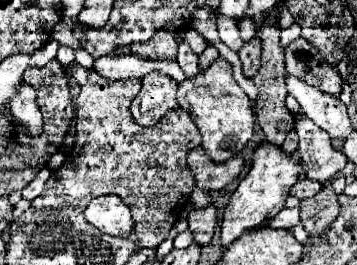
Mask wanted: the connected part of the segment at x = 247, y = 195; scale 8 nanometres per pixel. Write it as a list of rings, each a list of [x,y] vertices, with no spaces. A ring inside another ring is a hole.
[[[268,142],[260,144],[252,156],[252,168],[250,168],[248,176],[242,178],[242,182],[238,184],[236,192],[230,196],[230,202],[224,210],[220,244],[224,248],[228,248],[242,234],[256,230],[264,222],[274,218],[284,208],[284,202],[290,194],[290,188],[298,182],[300,174],[302,174],[302,164],[294,162],[288,154],[282,152],[282,148],[268,144]]]

